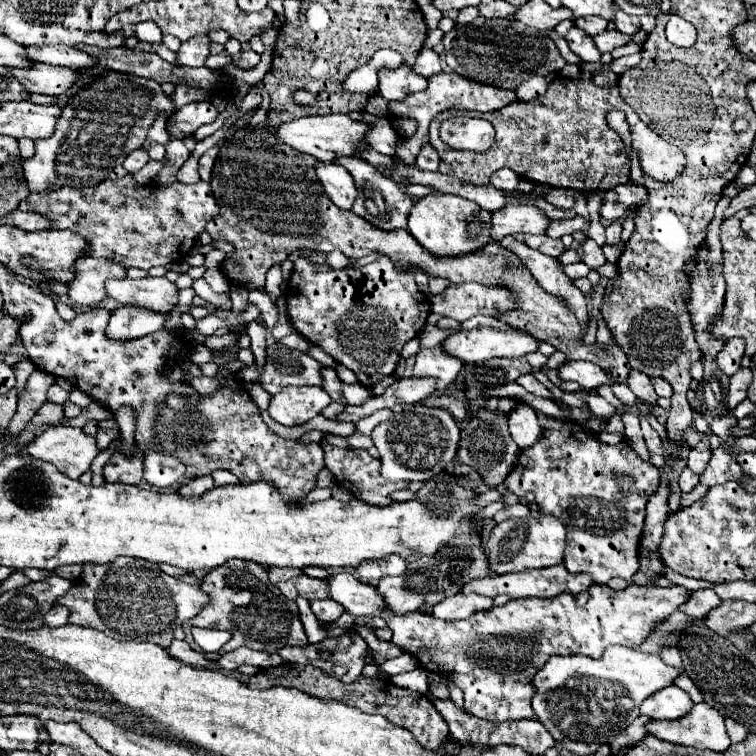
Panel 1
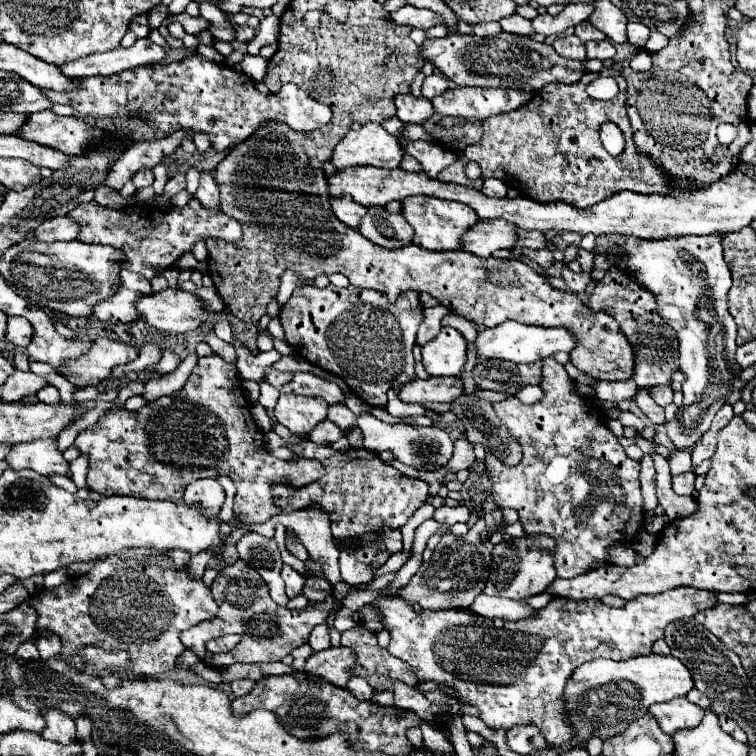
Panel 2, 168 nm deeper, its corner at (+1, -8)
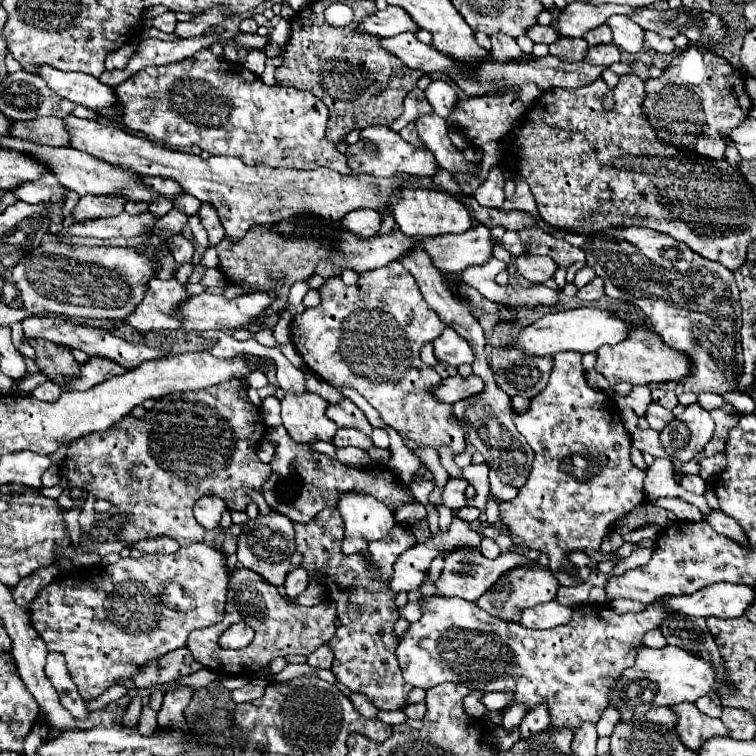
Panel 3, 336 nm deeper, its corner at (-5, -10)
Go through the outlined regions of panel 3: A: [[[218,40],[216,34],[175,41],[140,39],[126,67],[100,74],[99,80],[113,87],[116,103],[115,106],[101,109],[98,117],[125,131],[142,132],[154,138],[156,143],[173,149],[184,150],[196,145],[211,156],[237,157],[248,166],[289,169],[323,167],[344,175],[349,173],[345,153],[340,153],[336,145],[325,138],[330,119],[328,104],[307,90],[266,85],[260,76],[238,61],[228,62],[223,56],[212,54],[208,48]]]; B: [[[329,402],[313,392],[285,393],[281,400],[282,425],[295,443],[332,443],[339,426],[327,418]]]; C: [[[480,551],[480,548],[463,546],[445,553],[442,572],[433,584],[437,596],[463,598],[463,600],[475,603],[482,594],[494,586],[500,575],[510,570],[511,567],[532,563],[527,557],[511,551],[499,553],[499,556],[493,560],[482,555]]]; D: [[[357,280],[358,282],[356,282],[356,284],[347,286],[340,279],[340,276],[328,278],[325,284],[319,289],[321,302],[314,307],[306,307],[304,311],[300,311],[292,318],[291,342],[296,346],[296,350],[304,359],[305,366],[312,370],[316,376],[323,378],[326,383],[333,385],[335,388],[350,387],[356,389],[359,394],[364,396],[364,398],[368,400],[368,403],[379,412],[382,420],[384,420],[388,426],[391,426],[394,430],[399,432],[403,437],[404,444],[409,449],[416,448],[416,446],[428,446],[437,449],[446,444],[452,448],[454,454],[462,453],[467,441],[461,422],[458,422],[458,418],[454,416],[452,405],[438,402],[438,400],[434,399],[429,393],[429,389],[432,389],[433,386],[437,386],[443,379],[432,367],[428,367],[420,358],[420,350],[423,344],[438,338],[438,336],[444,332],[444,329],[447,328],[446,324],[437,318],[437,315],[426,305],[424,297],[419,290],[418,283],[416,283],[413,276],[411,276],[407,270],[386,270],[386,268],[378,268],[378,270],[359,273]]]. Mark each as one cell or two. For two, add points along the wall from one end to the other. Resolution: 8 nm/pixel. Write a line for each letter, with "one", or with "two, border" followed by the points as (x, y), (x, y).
A: two, border (207, 48), (203, 47), (192, 55), (183, 57), (178, 61), (144, 67), (113, 87)
B: one
C: one
D: one

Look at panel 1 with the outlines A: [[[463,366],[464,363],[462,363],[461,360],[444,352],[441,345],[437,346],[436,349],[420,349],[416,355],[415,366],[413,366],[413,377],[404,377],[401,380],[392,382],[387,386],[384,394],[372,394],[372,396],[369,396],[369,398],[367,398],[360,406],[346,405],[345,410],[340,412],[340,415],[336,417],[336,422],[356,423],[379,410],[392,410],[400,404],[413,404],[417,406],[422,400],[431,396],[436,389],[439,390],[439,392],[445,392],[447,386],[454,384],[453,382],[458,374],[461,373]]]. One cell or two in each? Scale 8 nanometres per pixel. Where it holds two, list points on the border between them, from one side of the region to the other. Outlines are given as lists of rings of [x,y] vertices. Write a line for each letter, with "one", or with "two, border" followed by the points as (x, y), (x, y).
A: two, border (413, 377), (427, 376), (432, 378), (435, 381), (436, 388)

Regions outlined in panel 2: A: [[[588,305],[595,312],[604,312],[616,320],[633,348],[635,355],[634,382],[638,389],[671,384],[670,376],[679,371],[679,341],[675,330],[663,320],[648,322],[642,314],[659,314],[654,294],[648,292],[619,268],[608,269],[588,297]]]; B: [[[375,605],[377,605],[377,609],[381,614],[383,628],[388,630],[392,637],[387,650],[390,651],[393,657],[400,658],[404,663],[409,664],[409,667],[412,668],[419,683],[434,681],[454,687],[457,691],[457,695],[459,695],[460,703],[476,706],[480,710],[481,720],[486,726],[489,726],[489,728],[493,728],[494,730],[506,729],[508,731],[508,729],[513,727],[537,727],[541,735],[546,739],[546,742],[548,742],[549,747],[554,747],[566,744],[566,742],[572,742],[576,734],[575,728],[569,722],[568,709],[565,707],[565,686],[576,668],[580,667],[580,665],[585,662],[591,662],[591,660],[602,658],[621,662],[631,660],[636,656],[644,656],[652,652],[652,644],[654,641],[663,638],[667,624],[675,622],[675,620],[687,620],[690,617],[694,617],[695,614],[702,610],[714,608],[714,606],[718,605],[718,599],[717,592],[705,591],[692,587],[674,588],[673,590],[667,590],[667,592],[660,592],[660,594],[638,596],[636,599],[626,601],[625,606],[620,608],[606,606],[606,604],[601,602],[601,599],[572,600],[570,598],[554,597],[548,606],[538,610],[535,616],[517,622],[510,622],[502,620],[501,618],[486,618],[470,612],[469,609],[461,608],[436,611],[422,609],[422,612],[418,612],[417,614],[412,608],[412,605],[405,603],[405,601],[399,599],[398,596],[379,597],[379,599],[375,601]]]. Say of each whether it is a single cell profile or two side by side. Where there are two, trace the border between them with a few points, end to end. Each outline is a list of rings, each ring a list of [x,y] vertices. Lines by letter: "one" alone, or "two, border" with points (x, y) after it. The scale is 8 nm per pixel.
A: one
B: one

